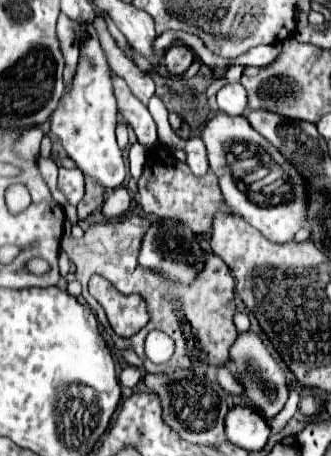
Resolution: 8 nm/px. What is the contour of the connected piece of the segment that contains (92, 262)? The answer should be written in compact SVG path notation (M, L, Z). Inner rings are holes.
M133 215L133 217L117 219L117 221L95 223L93 227L89 227L85 231L85 235L81 239L63 237L61 249L69 255L69 259L75 265L75 275L82 286L82 297L96 315L100 325L109 333L115 347L119 351L125 347L133 347L135 353L143 359L143 367L147 373L173 373L177 369L189 367L189 361L199 361L199 363L207 363L207 365L229 363L229 347L233 345L233 341L237 337L237 329L233 325L235 279L233 279L229 267L217 255L209 253L205 269L197 275L197 279L189 287L177 287L169 281L161 281L157 275L145 273L137 265L141 237L145 235L145 231L149 227L151 227L151 221ZM93 273L111 281L121 293L125 293L125 295L135 293L135 295L141 295L145 299L151 319L137 335L133 335L129 339L121 339L113 333L104 309L88 291L88 282ZM153 329L167 333L175 341L175 353L169 359L169 363L155 365L145 357L145 351L143 351L145 337Z

